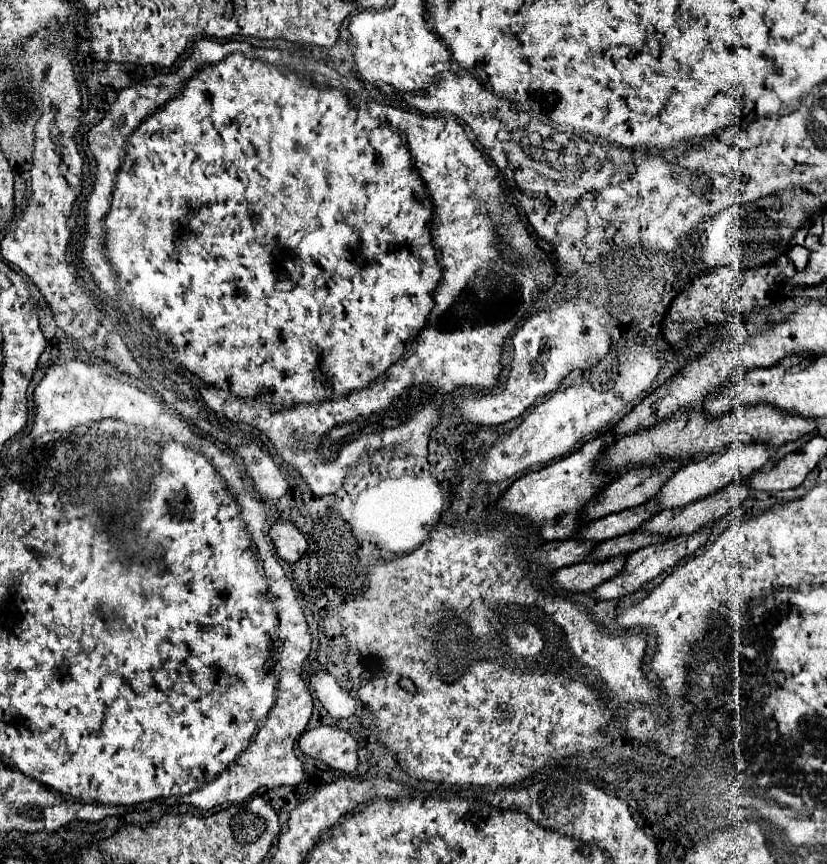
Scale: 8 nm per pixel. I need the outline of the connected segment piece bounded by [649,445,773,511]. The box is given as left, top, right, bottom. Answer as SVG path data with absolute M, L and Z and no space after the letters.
M733 445L733 449L725 449L725 453L717 453L717 457L709 457L709 461L699 461L697 465L685 465L685 469L677 469L677 473L659 489L659 493L653 499L649 499L649 503L653 503L657 511L695 503L703 497L717 493L731 481L745 479L745 473L761 469L771 455L773 453L765 453L765 449L757 449L757 445Z

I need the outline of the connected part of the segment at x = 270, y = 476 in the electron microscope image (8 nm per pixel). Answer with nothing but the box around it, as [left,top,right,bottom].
[237,443,289,499]

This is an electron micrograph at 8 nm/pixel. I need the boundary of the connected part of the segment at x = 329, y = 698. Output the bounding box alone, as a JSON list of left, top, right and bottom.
[311,673,357,719]

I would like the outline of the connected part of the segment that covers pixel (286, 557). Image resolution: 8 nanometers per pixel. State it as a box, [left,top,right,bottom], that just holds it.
[271,523,307,563]

